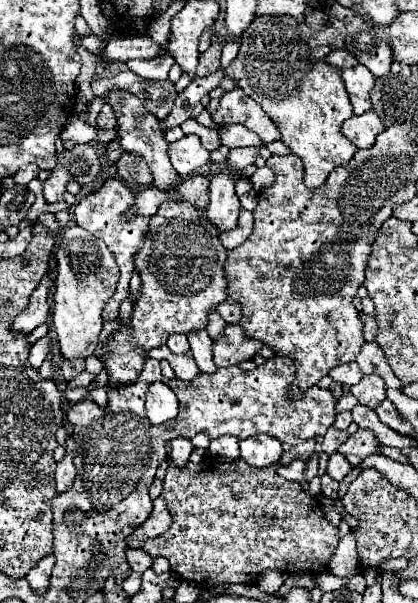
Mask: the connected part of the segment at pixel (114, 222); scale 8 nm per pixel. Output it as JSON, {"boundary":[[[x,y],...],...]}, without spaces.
{"boundary":[[[109,179],[99,191],[83,197],[77,207],[75,207],[75,221],[79,227],[87,229],[89,233],[93,233],[97,239],[101,239],[109,251],[113,253],[119,271],[121,271],[121,281],[117,283],[117,289],[113,293],[113,297],[105,303],[103,309],[103,321],[111,321],[119,315],[119,303],[127,297],[127,289],[129,289],[129,279],[133,273],[133,255],[137,253],[137,249],[141,249],[143,245],[143,237],[147,233],[147,225],[149,225],[149,217],[137,217],[137,219],[123,219],[123,213],[133,205],[133,193],[127,189],[127,185],[123,185],[119,179]]]}

